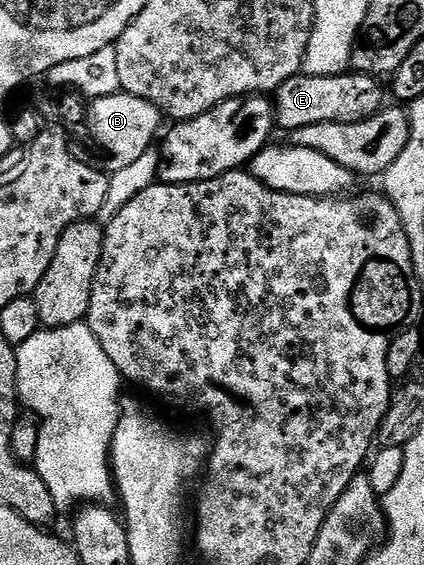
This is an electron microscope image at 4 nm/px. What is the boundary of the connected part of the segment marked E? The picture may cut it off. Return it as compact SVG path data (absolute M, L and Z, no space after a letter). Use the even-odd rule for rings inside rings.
M352 70L338 76L299 75L287 78L275 93L275 124L278 129L286 128L286 133L303 130L303 126L319 126L323 122L354 124L371 118L386 107L382 81L376 76L368 76Z

